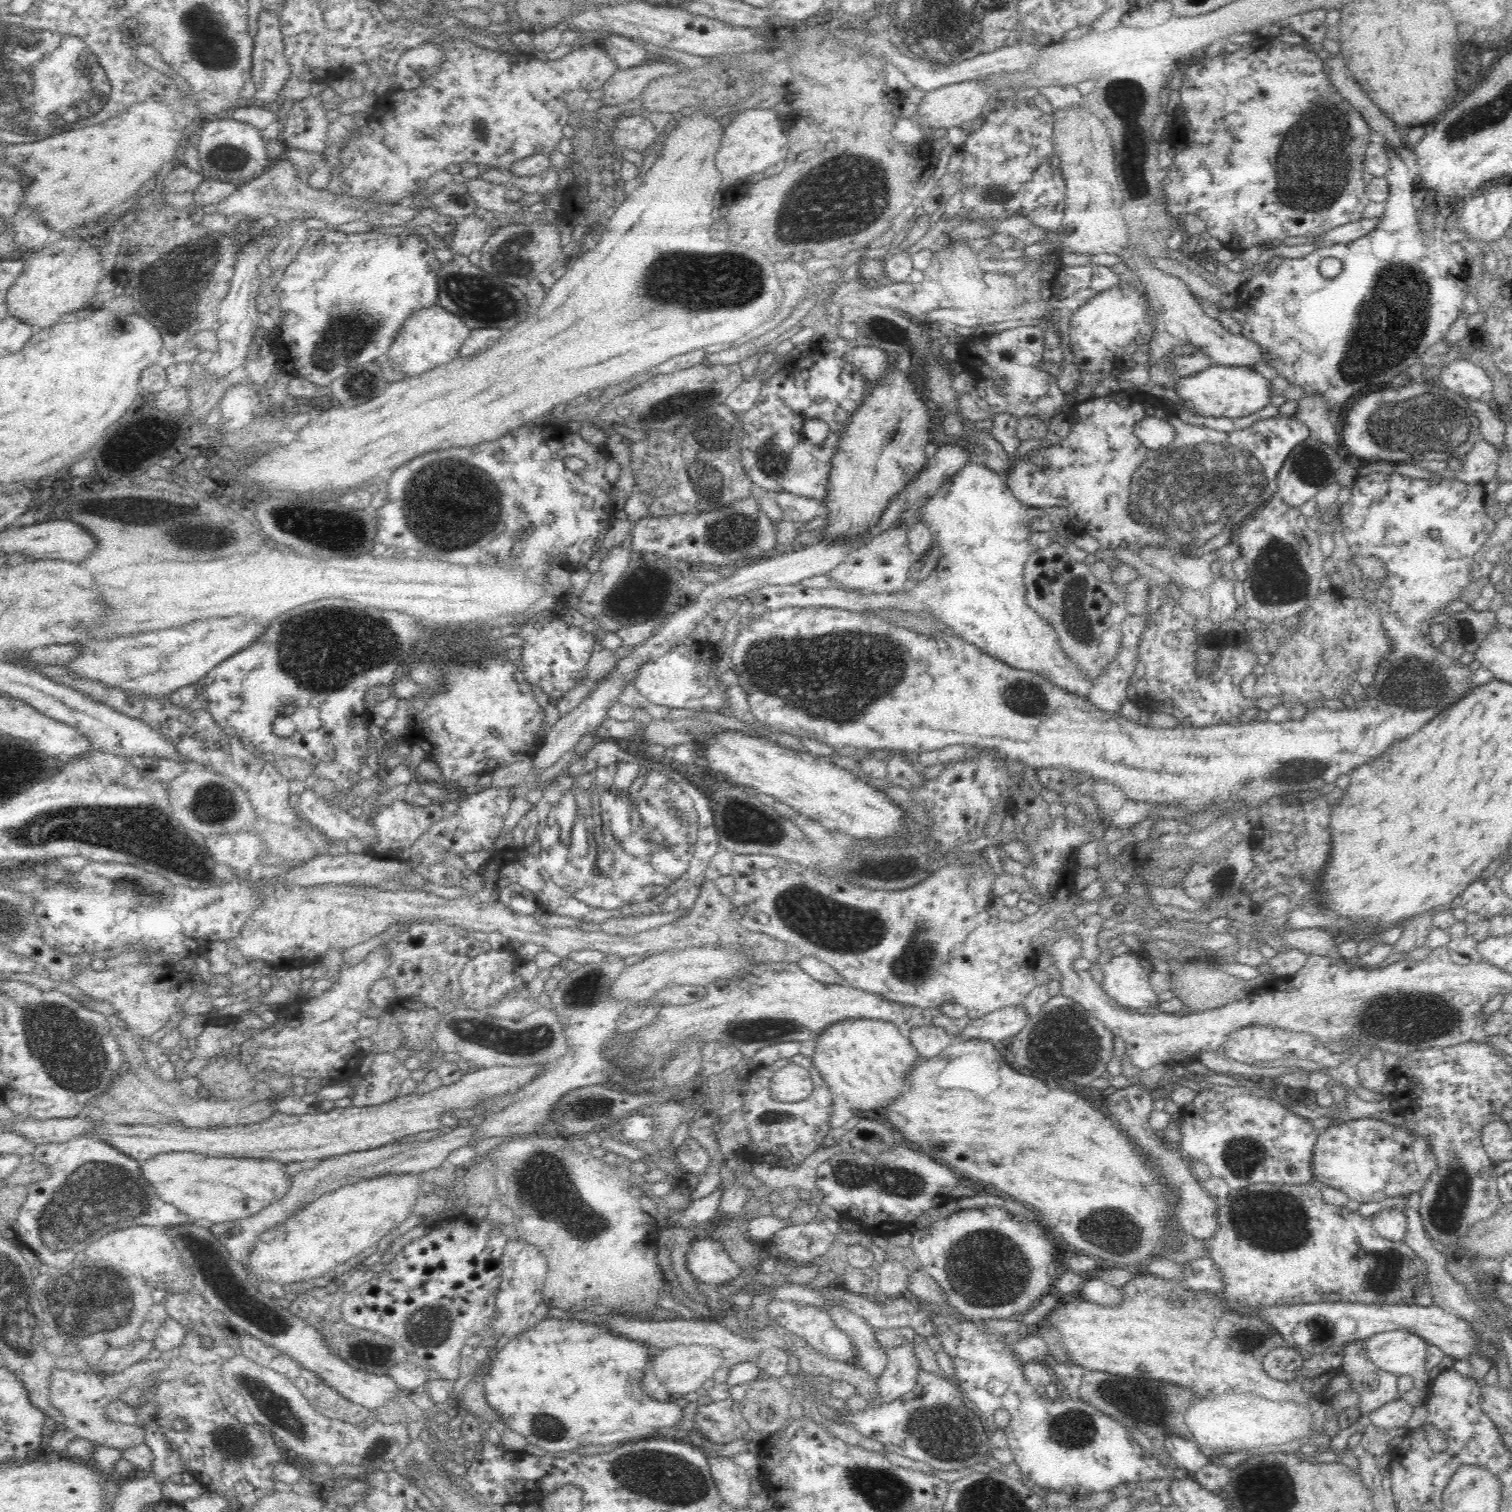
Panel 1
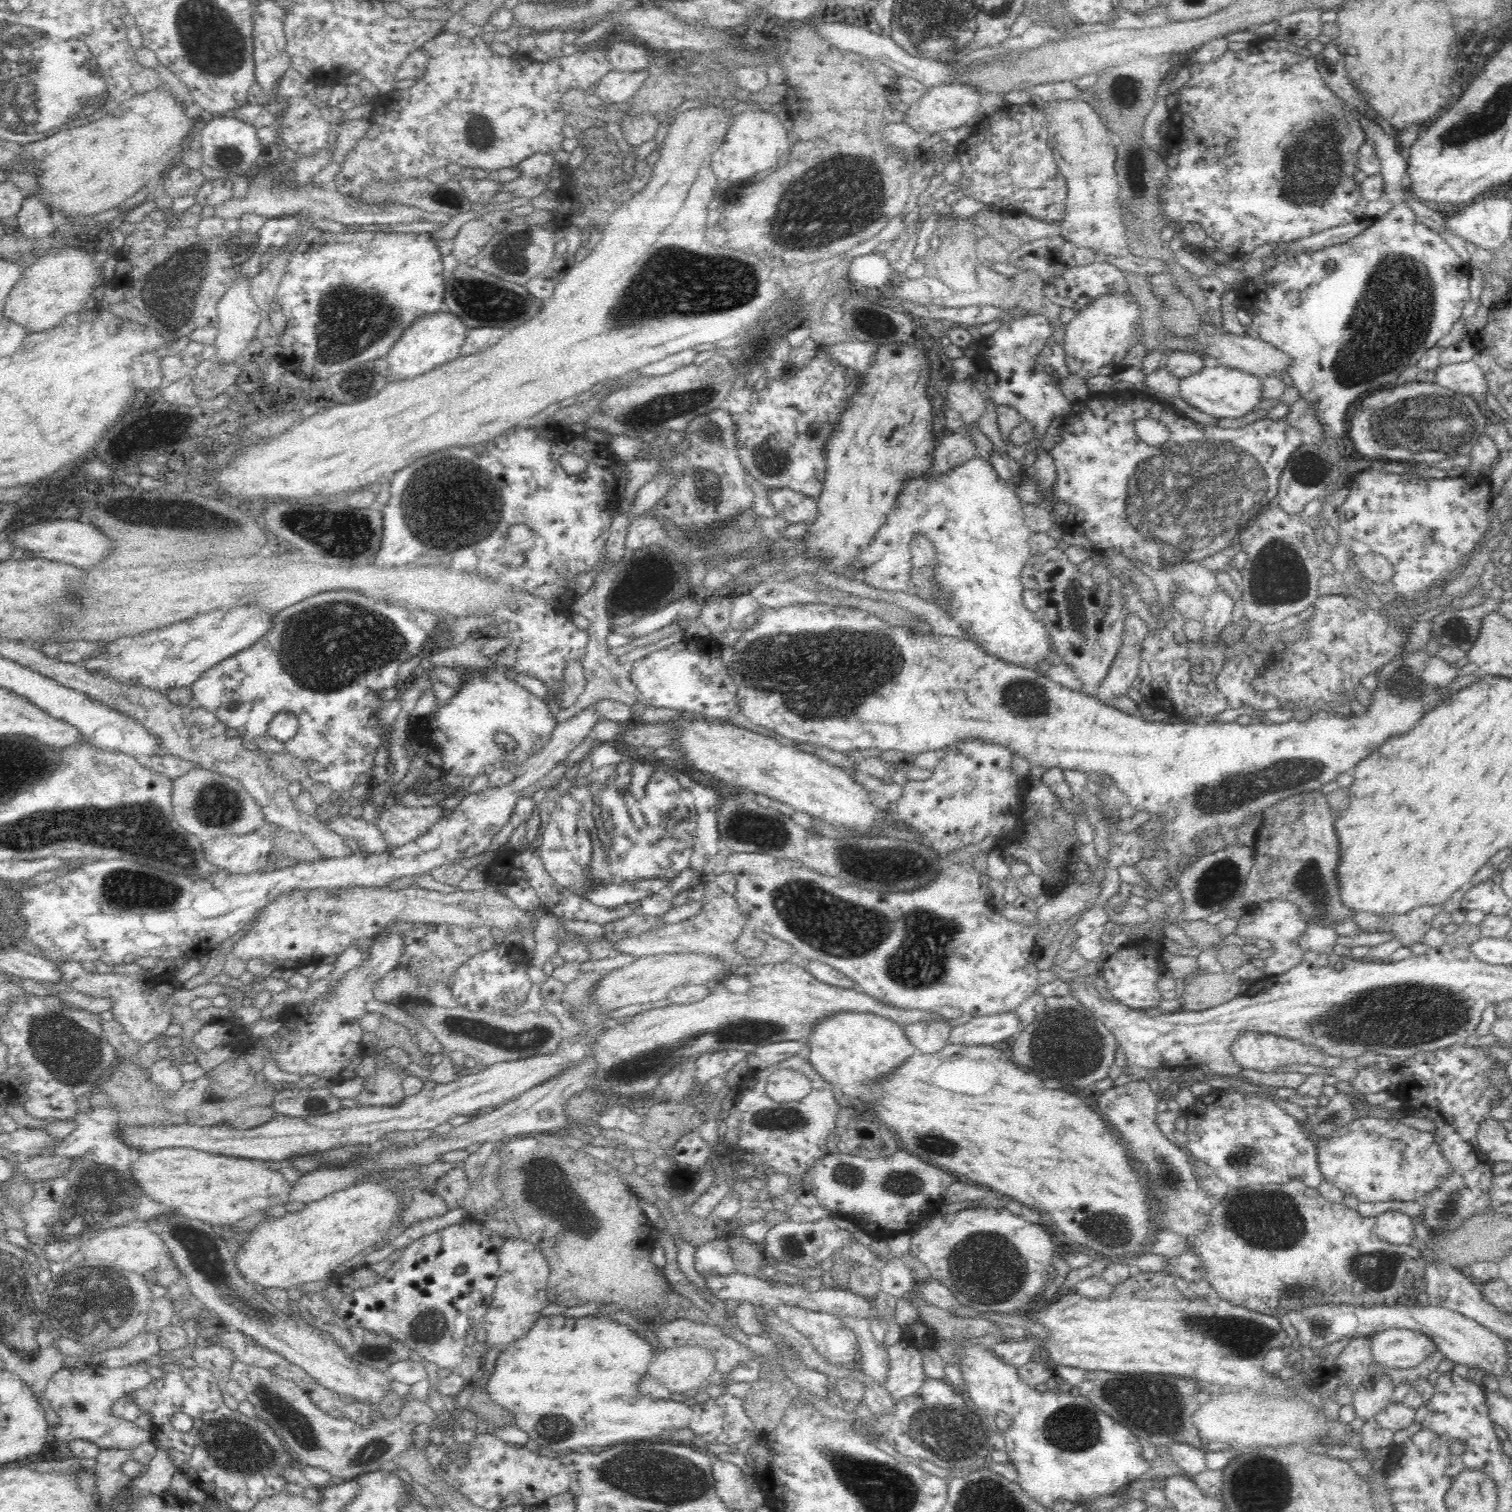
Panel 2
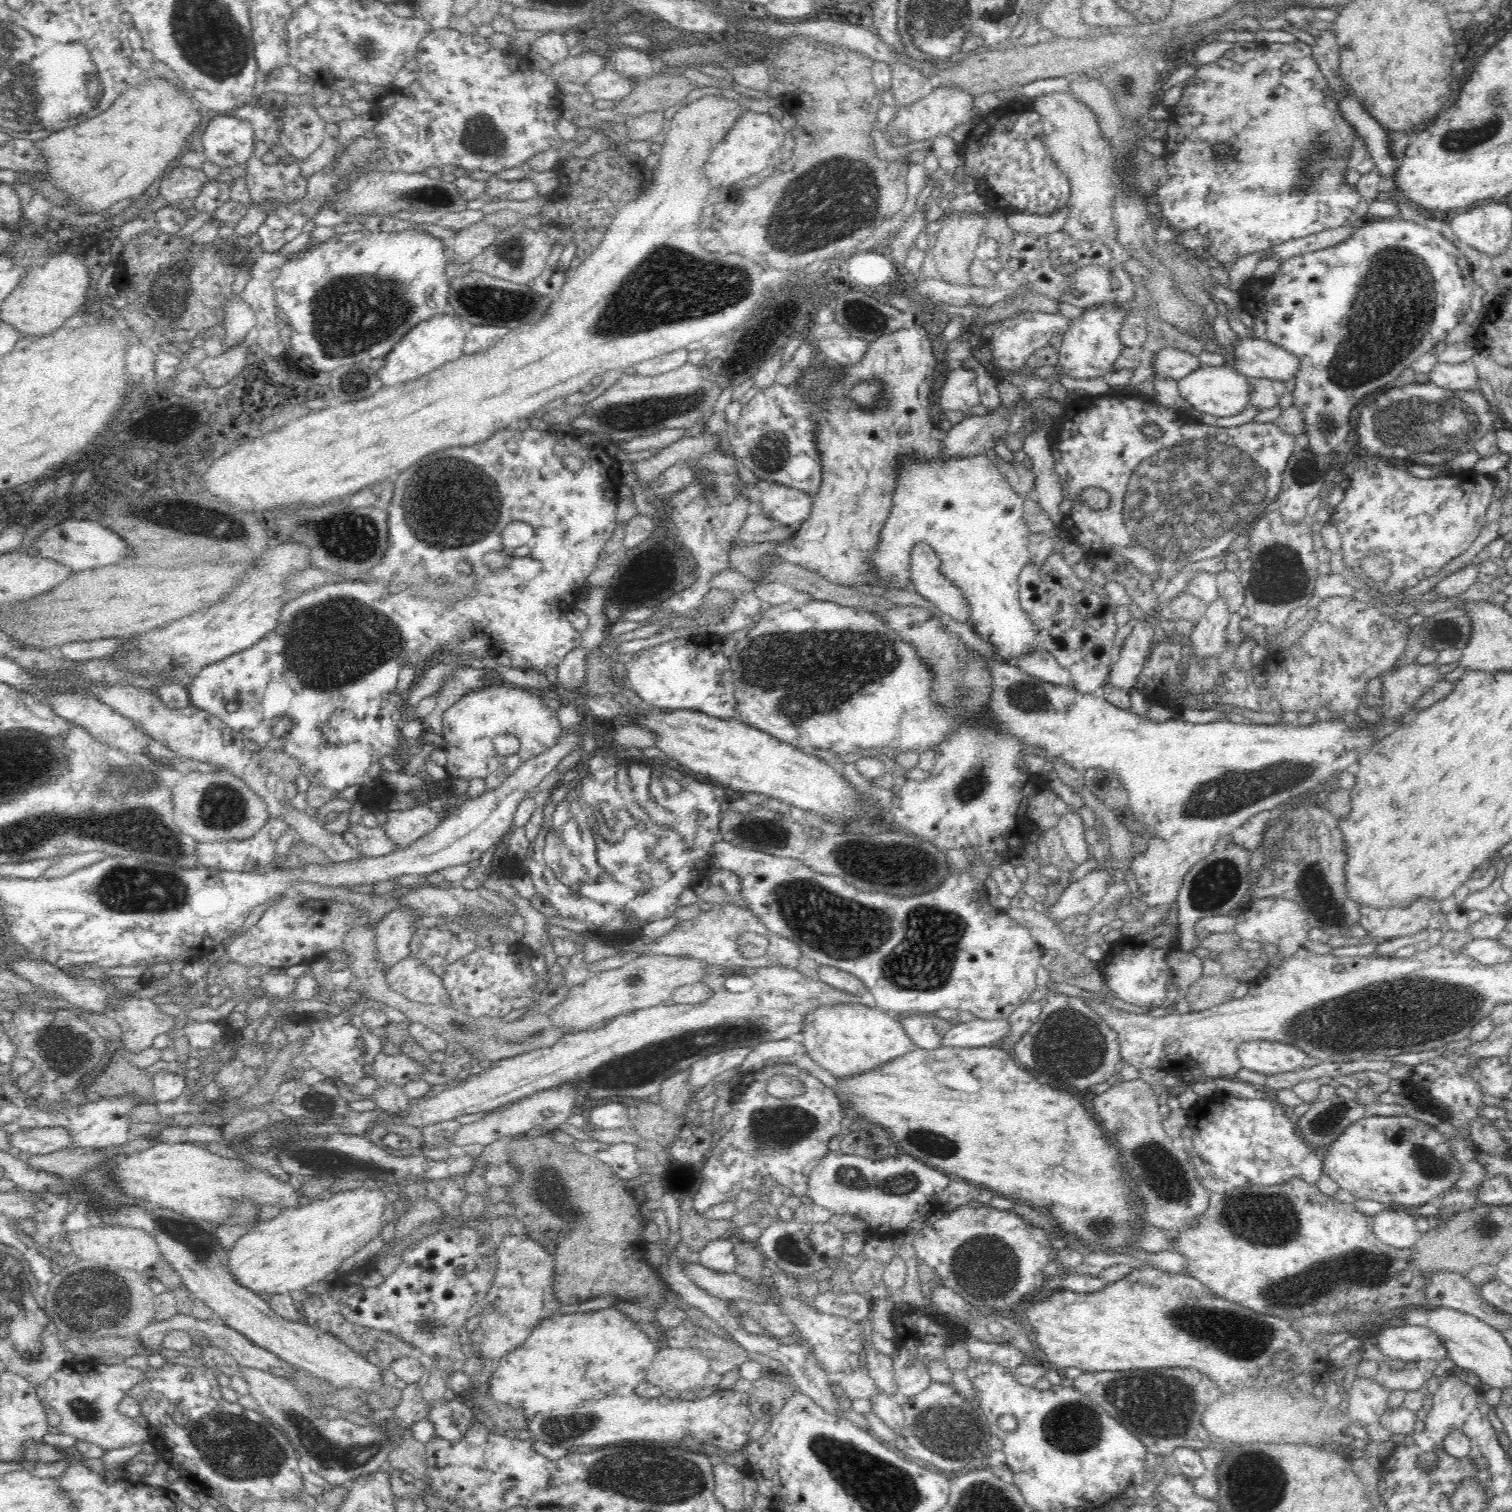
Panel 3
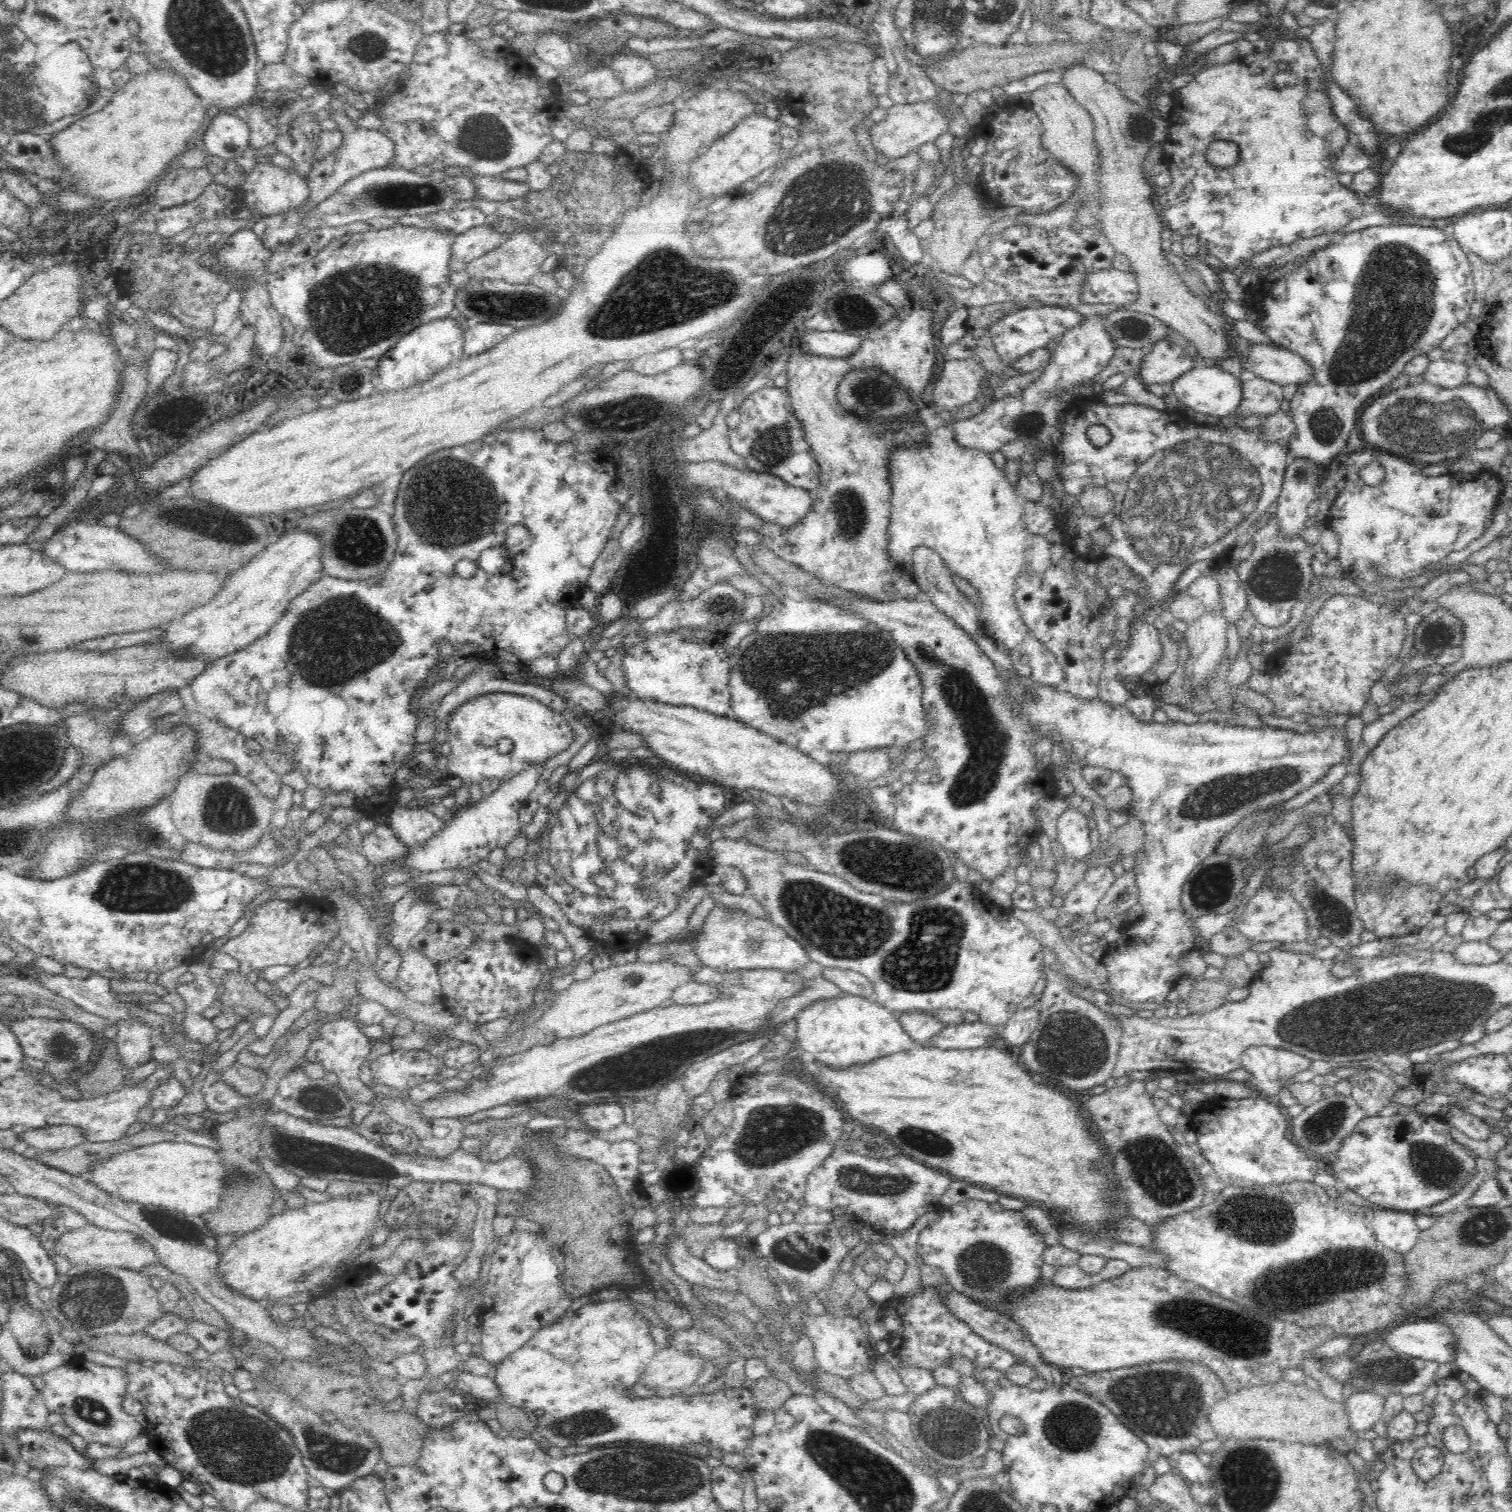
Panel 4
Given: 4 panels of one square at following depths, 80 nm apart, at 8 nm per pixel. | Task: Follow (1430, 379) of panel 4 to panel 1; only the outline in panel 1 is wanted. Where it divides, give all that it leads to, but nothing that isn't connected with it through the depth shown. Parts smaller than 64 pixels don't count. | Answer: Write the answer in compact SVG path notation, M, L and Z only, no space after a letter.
M1469 360L1441 366L1436 382L1453 394L1493 403L1492 379L1480 366Z

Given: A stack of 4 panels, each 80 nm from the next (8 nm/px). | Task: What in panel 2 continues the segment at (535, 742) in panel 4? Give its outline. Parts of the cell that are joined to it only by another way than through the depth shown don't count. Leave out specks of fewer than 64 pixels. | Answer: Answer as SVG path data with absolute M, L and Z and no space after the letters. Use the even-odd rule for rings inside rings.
M508 666L487 669L470 669L462 688L454 694L450 704L442 704L422 720L411 721L413 734L411 747L421 747L440 752L442 770L452 776L490 774L505 765L519 767L533 754L542 750L554 732L557 720L554 706L544 695L524 688L510 679ZM498 732L508 734L516 741L513 751L501 749L494 741Z

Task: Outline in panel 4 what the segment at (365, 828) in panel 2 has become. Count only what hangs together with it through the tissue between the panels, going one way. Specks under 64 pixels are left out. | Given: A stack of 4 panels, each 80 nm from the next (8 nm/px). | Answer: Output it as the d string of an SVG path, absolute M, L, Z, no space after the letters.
M381 820L370 834L361 835L363 839L362 853L372 865L393 863L410 850L410 847L396 839L391 828Z

